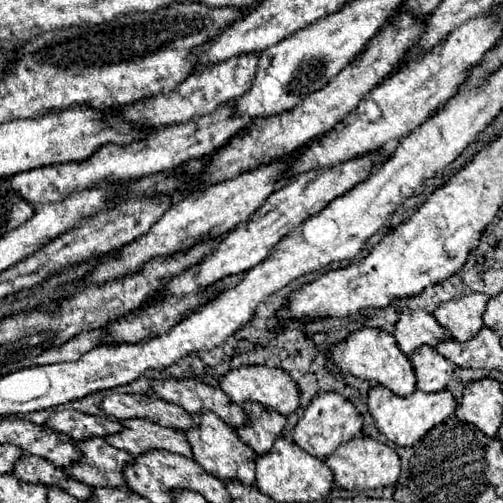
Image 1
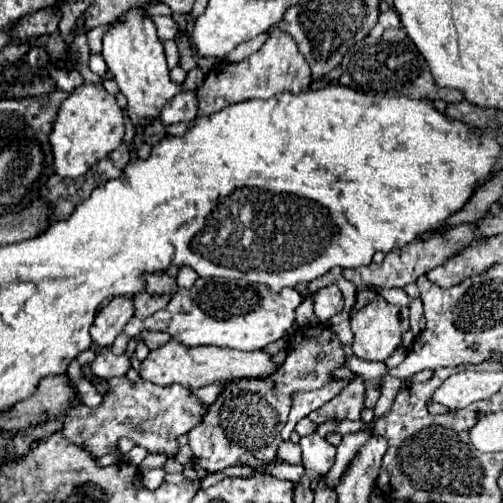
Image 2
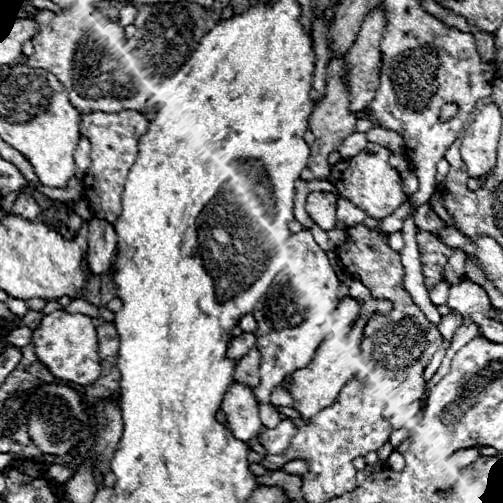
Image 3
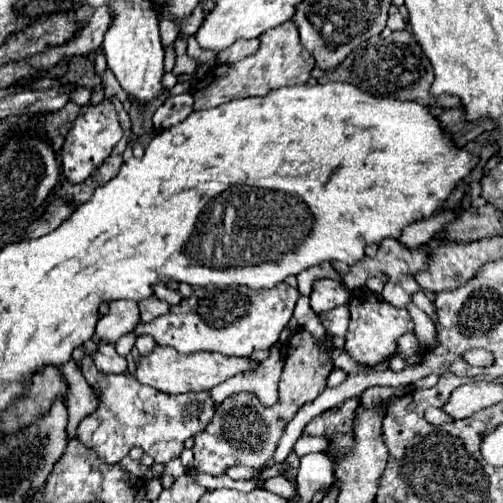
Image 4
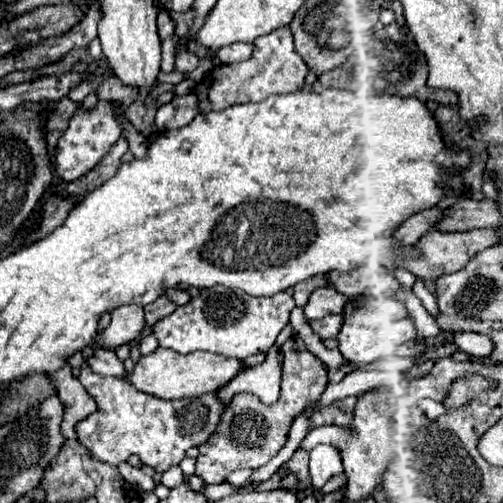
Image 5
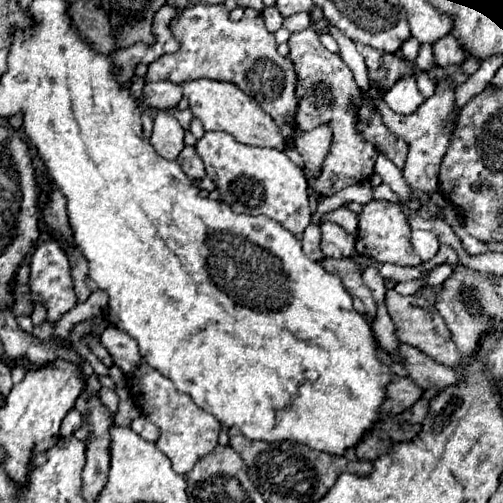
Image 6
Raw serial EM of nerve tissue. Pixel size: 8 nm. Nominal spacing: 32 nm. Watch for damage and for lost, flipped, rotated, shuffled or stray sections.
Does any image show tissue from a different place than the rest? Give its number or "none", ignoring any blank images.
1

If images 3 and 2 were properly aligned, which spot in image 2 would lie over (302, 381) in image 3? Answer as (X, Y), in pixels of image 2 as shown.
(166, 350)

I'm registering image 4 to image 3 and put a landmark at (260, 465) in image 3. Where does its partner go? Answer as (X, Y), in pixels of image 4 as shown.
(83, 360)

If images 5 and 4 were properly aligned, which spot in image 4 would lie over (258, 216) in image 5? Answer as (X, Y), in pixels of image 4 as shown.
(243, 206)

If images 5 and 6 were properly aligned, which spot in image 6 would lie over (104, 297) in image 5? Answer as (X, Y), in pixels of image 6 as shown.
(134, 151)

